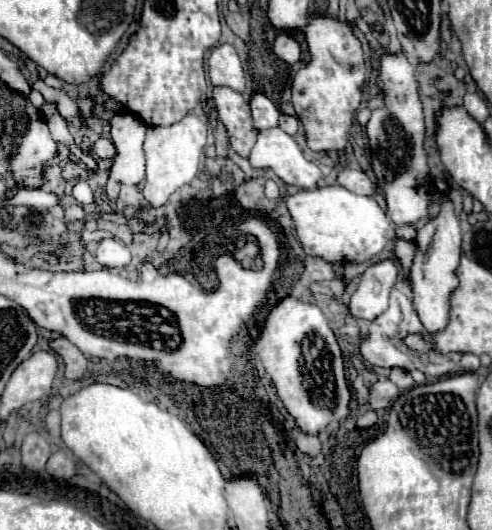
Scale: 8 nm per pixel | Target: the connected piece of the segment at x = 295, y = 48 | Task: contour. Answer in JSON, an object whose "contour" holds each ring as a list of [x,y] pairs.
{"contour":[[[280,31],[278,35],[276,35],[276,41],[274,41],[274,53],[282,59],[282,61],[286,61],[286,63],[298,63],[300,61],[300,45],[298,45],[298,41],[294,39],[294,37],[290,37],[286,31]]]}

